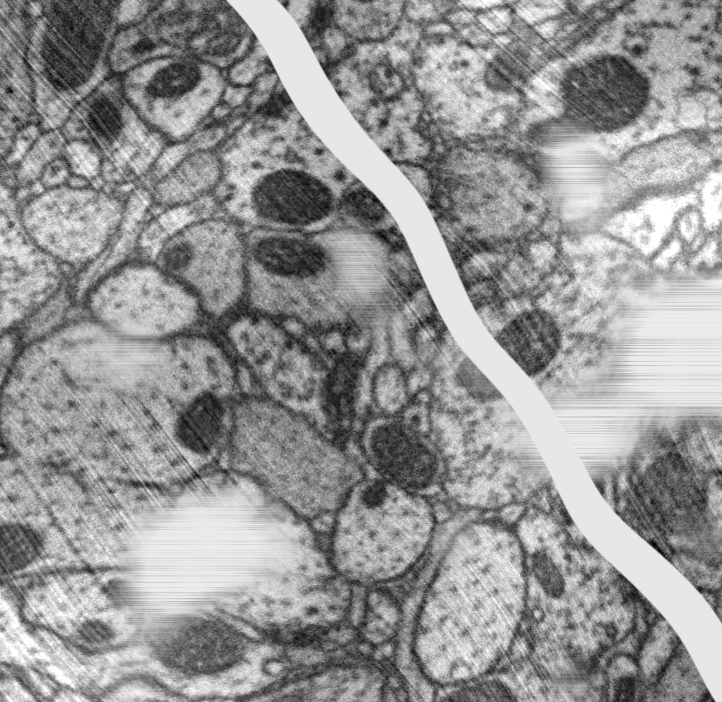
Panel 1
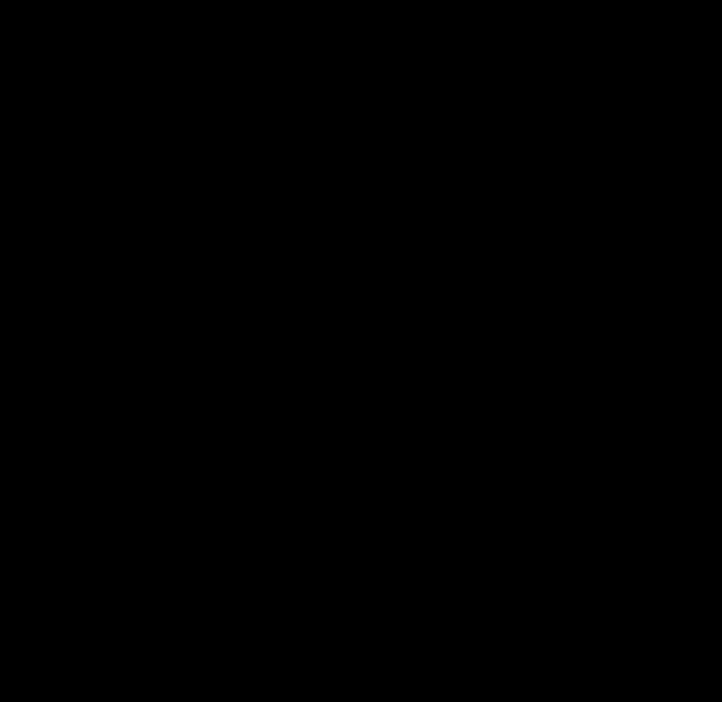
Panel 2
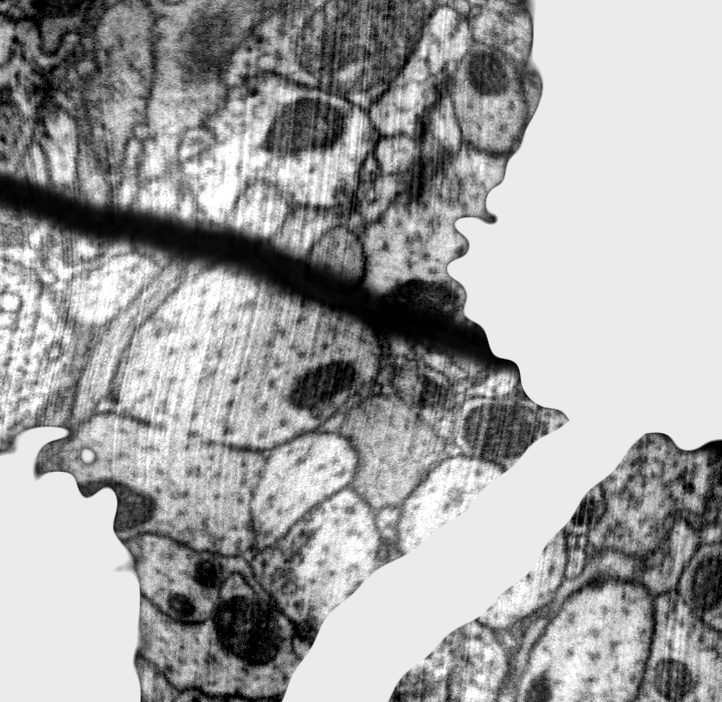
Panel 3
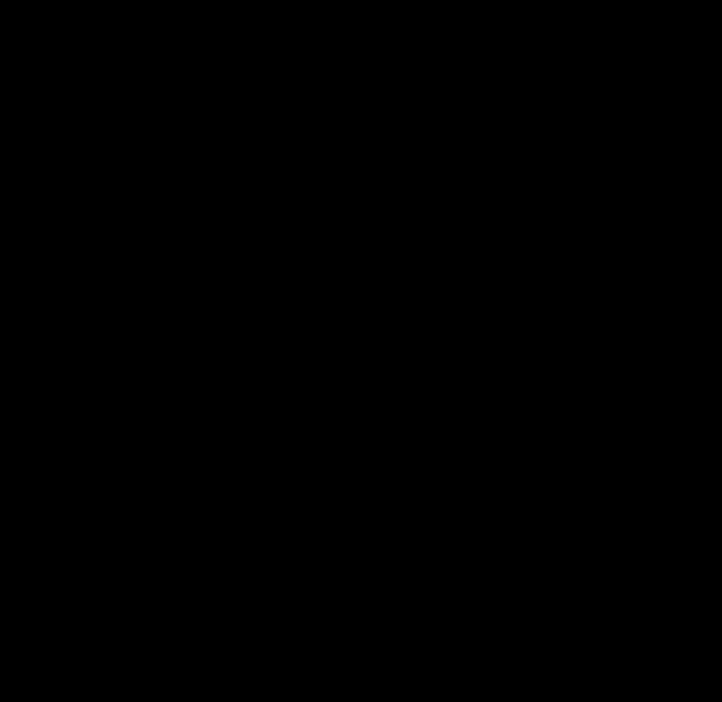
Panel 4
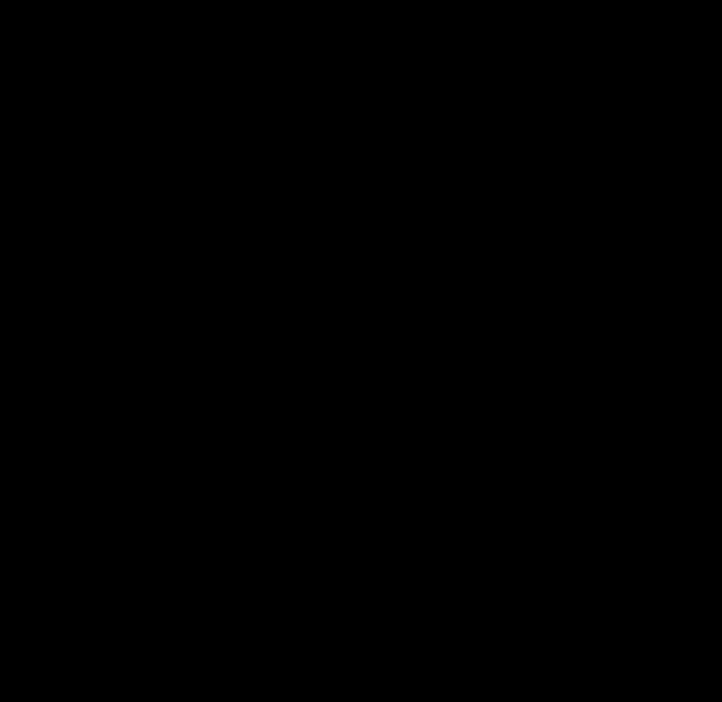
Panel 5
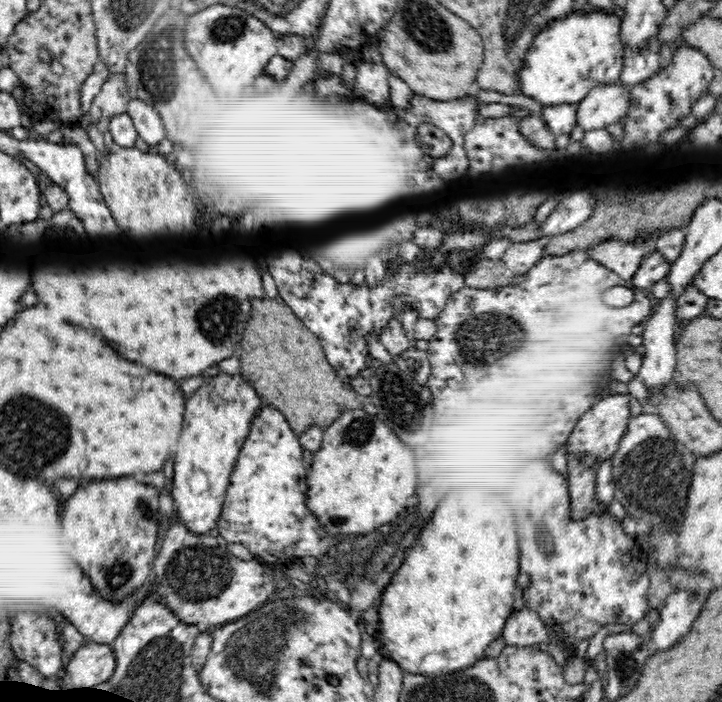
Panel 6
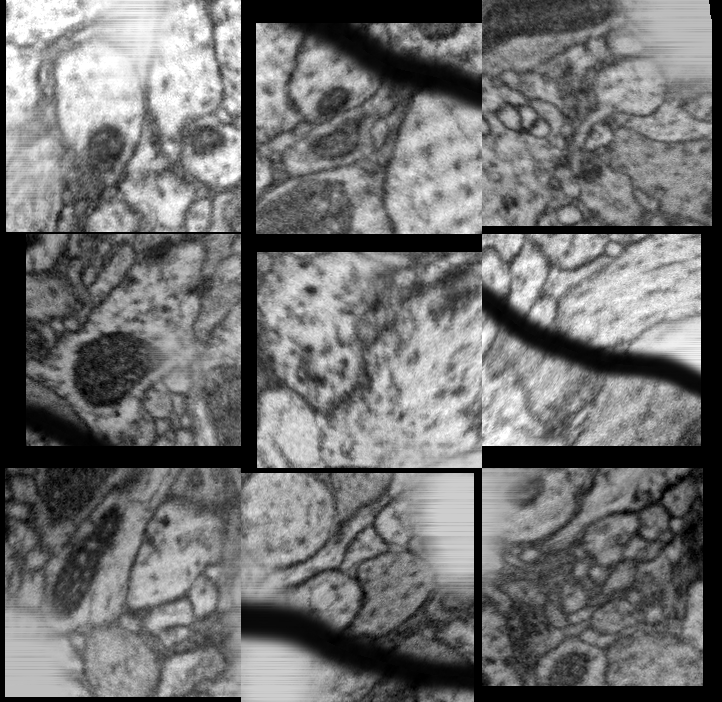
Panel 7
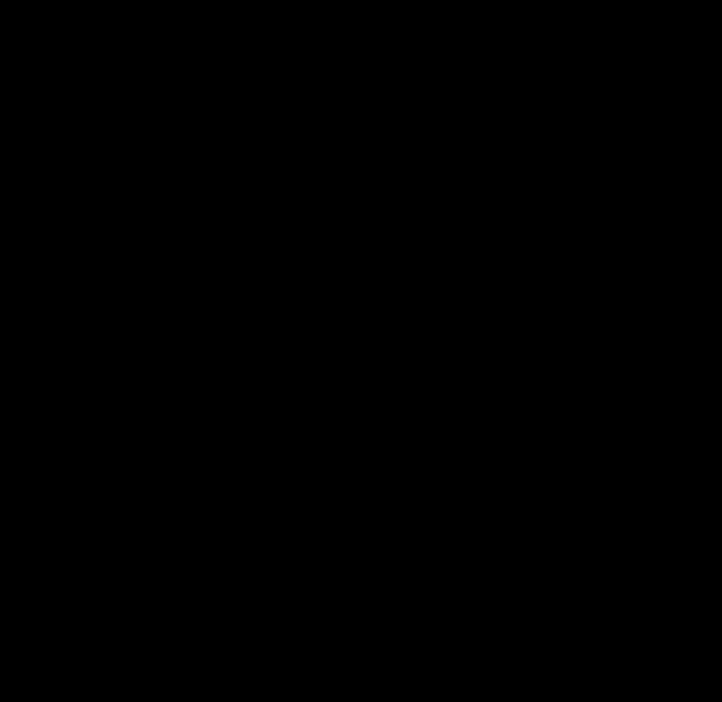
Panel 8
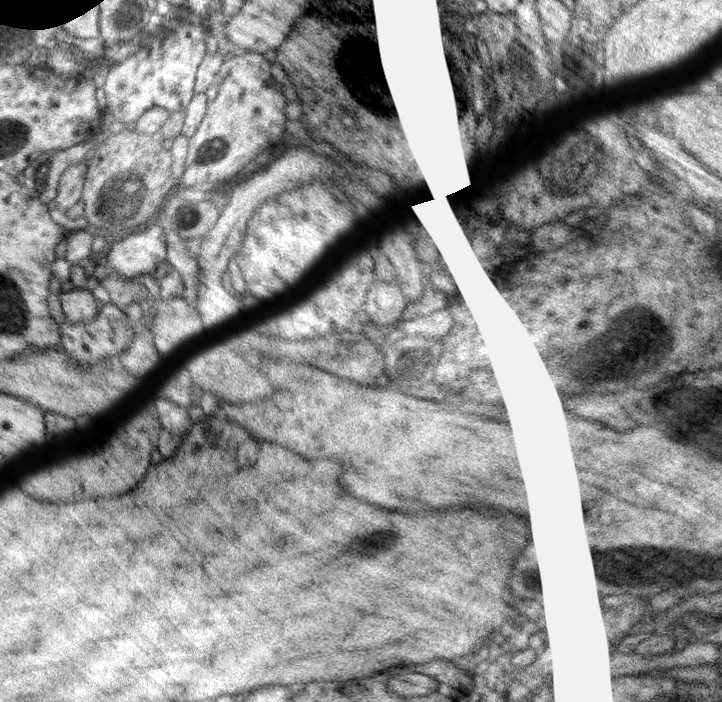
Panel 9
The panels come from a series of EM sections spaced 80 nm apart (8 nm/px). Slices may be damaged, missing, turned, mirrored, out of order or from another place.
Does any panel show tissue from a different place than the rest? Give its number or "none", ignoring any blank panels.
9

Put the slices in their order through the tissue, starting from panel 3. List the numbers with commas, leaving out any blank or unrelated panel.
3, 1, 6, 7

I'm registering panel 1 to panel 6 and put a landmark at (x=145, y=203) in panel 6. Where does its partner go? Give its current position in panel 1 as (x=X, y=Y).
(x=66, y=222)

